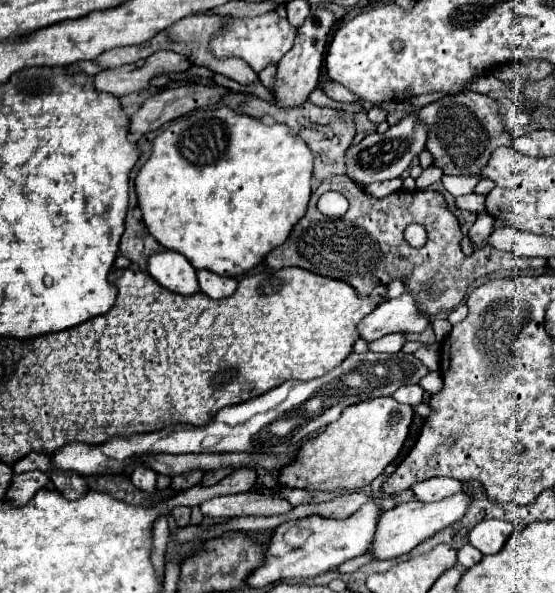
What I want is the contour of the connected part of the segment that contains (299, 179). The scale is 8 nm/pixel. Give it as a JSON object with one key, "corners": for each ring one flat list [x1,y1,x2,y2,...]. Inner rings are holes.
{"corners":[[218,107,218,109,196,109,188,115,176,119,164,133,160,133,152,141,152,155,142,165,138,177,136,177,136,193,138,193,138,205,142,209,142,221,148,225,148,231,160,241,162,247,182,253,196,269,210,269,216,275,222,277,242,277,256,265,264,261,264,257,278,245,282,245,288,239,288,233,300,221,306,213,306,205,310,201,312,193,312,167,314,167,314,155,310,147,302,141,298,133,294,133,288,125,266,125,260,119,254,119,244,113,236,113,230,107]]}

